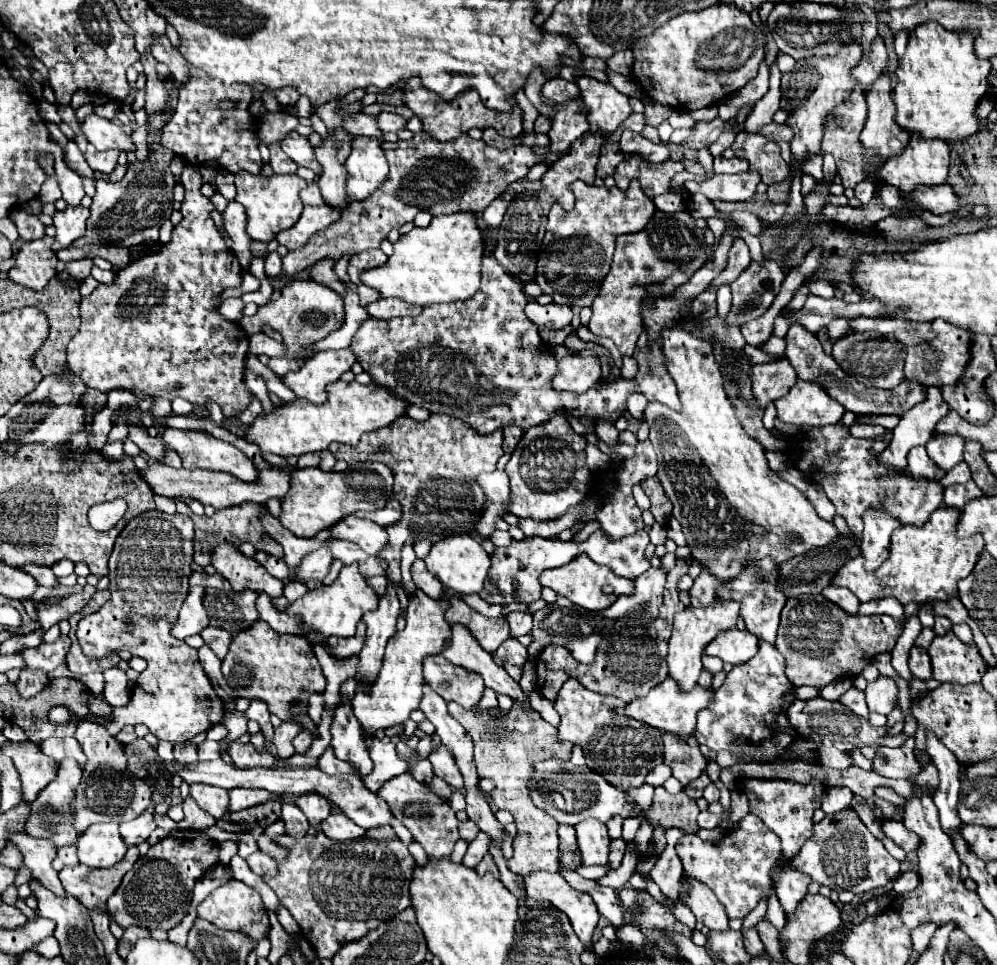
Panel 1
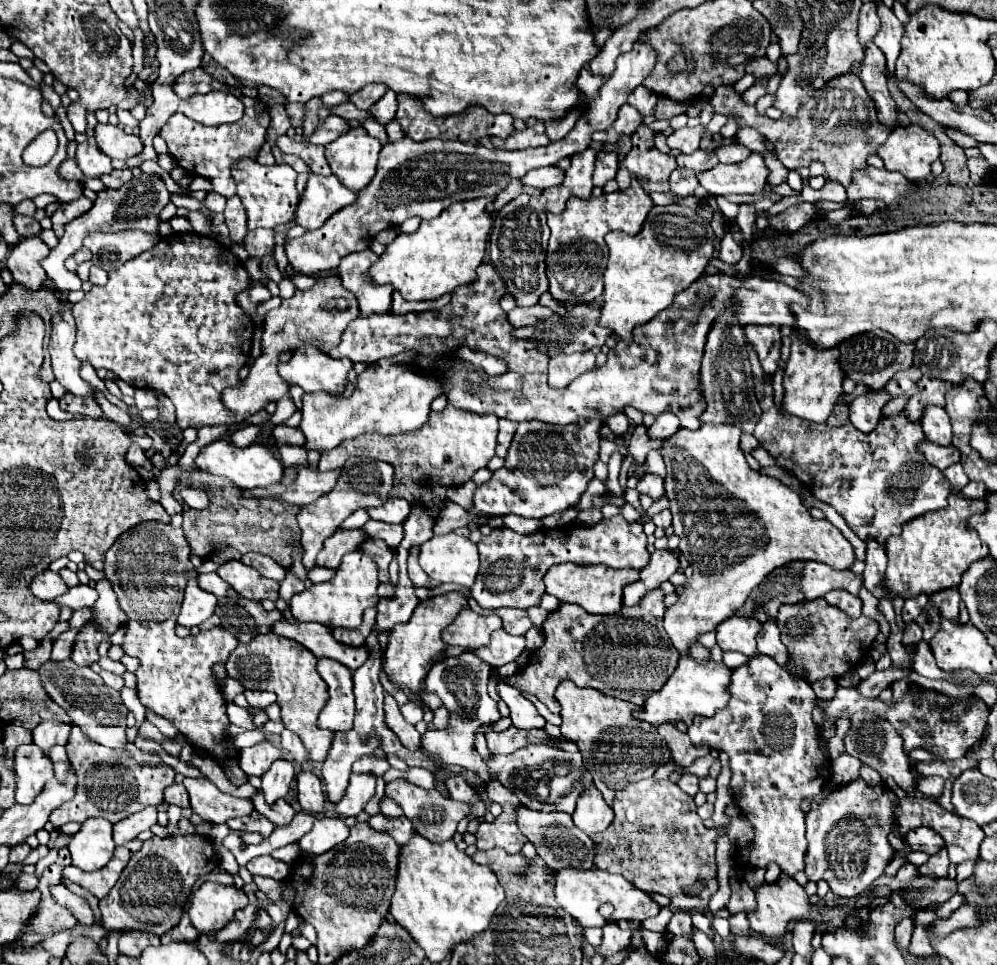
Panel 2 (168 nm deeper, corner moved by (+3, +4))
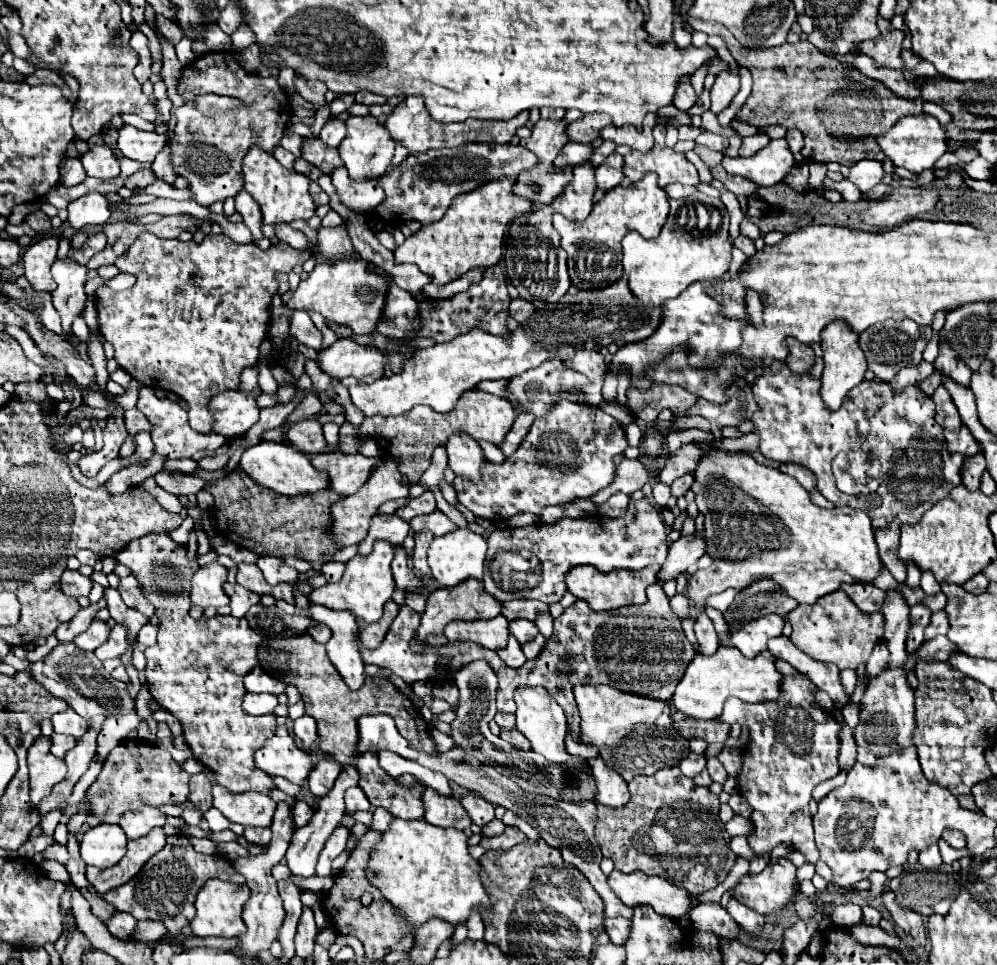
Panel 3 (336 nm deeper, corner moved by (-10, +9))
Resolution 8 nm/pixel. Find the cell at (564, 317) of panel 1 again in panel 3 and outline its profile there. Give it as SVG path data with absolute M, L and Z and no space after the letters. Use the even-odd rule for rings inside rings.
M520 297L512 299L512 303L510 303L510 315L512 315L518 323L524 323L534 311L536 311L534 305L528 303L528 301L524 301L524 299L520 299Z

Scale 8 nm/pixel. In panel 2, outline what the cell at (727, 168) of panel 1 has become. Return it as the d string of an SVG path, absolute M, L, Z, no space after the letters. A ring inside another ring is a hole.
M729 144L729 146L721 146L713 152L719 162L723 164L737 164L737 162L743 162L747 156L751 156L751 150L747 150L745 146L741 144Z

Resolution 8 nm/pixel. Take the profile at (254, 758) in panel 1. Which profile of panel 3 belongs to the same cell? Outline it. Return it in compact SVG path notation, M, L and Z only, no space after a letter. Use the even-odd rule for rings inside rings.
M290 735L270 737L264 747L256 751L254 761L264 773L284 777L296 785L302 785L312 769L310 753L298 749Z

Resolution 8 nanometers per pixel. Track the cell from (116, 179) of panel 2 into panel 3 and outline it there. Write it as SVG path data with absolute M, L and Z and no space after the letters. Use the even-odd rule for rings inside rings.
M142 167L140 171L136 171L134 175L130 175L130 177L126 179L126 187L128 187L130 191L134 191L134 189L142 189L142 187L146 187L146 185L152 185L154 181L156 181L156 177L154 177L152 169Z

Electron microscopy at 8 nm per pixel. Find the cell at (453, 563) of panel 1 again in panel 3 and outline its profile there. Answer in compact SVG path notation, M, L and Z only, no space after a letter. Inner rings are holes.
M456 529L448 535L434 537L428 549L428 565L432 571L432 577L442 587L454 587L470 577L482 579L484 571L484 557L486 557L486 539L478 533L472 533L470 529Z

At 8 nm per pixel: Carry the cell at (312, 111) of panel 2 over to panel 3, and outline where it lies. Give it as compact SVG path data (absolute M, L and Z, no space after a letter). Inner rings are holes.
M294 77L294 85L296 85L296 91L310 103L316 105L316 109L324 107L326 101L324 101L324 93L326 93L326 85L324 83L314 83L314 85L308 85L308 81L304 81L304 77Z

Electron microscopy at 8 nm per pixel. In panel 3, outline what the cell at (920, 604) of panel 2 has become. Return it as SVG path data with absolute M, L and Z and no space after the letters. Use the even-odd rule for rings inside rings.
M922 573L922 581L920 581L920 587L926 595L936 595L940 593L940 583L932 577L932 573Z

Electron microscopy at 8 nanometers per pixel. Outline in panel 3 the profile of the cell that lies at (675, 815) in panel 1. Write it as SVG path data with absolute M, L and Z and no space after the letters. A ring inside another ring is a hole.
M670 767L650 777L634 777L628 789L630 801L624 809L596 805L596 841L602 855L614 861L616 871L660 875L672 885L684 887L690 895L710 891L726 879L736 855L730 849L730 835L718 817L720 799L708 787L694 785L678 767Z

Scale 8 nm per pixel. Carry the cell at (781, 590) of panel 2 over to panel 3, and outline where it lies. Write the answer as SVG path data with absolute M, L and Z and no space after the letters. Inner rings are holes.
M758 581L736 595L732 605L724 613L724 619L728 625L732 625L736 621L752 621L770 613L786 617L796 605L798 603L784 595L772 581Z

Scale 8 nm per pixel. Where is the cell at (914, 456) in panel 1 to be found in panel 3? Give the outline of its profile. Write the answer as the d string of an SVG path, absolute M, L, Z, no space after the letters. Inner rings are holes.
M966 425L958 433L944 431L944 437L948 441L948 451L950 453L962 453L962 455L970 457L970 455L976 455L980 451L978 441L972 437L972 433L970 433L970 429Z

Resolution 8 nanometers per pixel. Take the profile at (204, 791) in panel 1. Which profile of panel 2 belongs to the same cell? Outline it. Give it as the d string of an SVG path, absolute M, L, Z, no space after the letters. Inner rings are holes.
M185 777L183 784L189 792L193 812L211 824L223 824L233 816L245 816L253 812L253 804L247 798L225 794L207 779Z

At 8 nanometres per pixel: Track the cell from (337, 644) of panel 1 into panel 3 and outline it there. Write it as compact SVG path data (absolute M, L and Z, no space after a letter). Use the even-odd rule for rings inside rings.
M388 601L388 605L384 605L384 615L376 621L376 623L366 623L366 621L358 621L360 625L360 643L366 649L376 649L376 645L380 645L380 641L384 641L396 613L400 611L400 605L396 605L394 601Z

